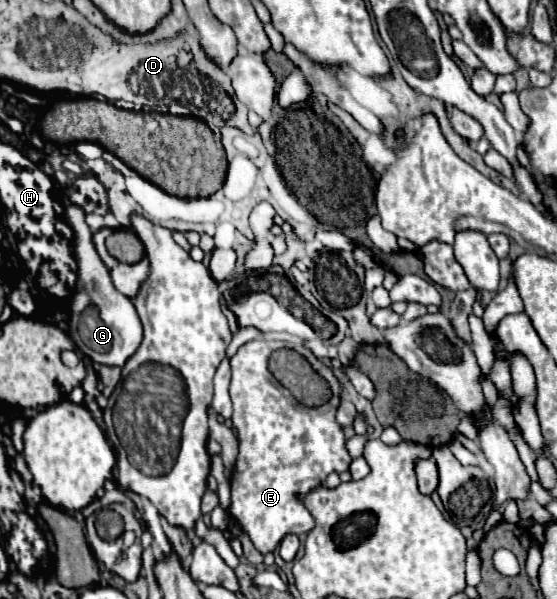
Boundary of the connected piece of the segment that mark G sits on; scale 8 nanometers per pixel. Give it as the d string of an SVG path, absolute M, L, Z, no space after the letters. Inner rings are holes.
M65 202L65 218L75 234L73 250L75 250L75 258L77 258L77 290L71 298L73 324L79 318L79 314L83 312L81 320L79 320L79 328L77 328L77 334L79 334L77 348L85 356L93 358L99 364L123 366L127 362L127 358L133 356L137 346L141 344L141 338L143 338L141 320L137 316L133 302L115 290L109 270L101 262L97 248L93 246L93 232L89 230L89 226L85 222L85 210L73 202Z

